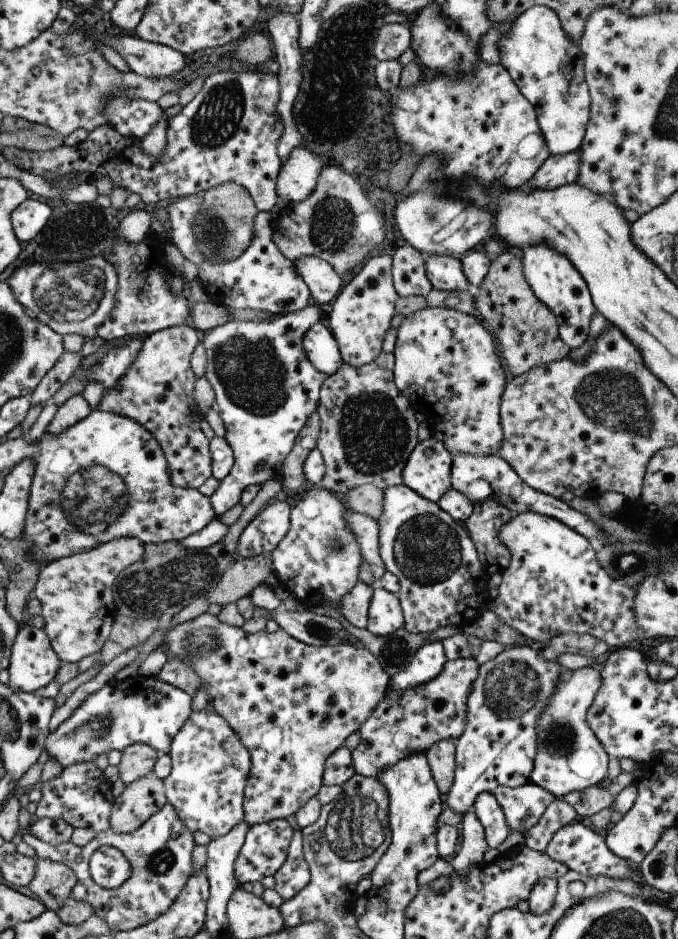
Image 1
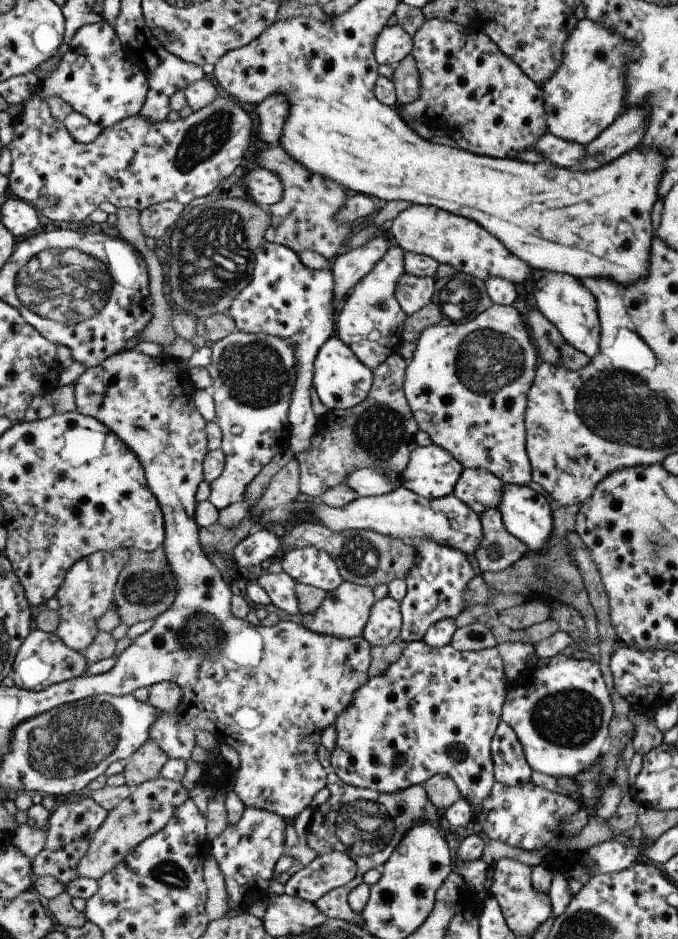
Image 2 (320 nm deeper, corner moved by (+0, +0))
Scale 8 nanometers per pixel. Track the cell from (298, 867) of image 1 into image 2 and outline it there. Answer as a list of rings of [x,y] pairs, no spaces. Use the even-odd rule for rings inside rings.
[[[345,850],[316,855],[312,861],[292,874],[283,885],[285,894],[314,903],[326,892],[349,882],[356,873],[356,864]]]

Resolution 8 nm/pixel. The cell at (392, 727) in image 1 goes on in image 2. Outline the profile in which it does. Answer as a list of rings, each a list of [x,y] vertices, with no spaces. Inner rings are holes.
[[[411,641],[407,643],[401,651],[399,658],[392,662],[383,671],[383,674],[368,678],[363,685],[353,691],[352,699],[345,706],[336,721],[332,724],[335,729],[335,743],[330,751],[330,767],[341,782],[358,789],[369,789],[378,793],[391,794],[404,788],[421,785],[433,775],[448,776],[457,787],[461,798],[465,799],[471,808],[476,808],[478,804],[489,794],[493,786],[494,774],[492,771],[492,758],[490,753],[490,740],[495,732],[497,723],[500,721],[500,710],[504,703],[504,694],[508,687],[508,682],[504,675],[501,657],[496,646],[481,649],[478,651],[458,651],[450,644],[441,648],[431,648],[425,642]]]

